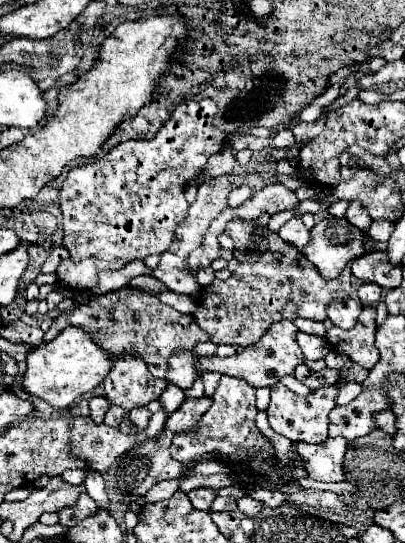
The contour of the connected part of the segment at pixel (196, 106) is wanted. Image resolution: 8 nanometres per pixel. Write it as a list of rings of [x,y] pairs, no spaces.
[[[211,100],[183,102],[161,126],[153,140],[127,140],[109,150],[101,160],[73,168],[61,190],[59,204],[63,212],[63,244],[69,250],[69,260],[57,268],[57,278],[73,290],[91,290],[97,284],[99,270],[119,270],[135,258],[149,254],[163,254],[173,238],[173,230],[187,214],[187,200],[183,198],[189,180],[201,174],[207,158],[221,150],[225,132],[213,126],[215,106]]]

